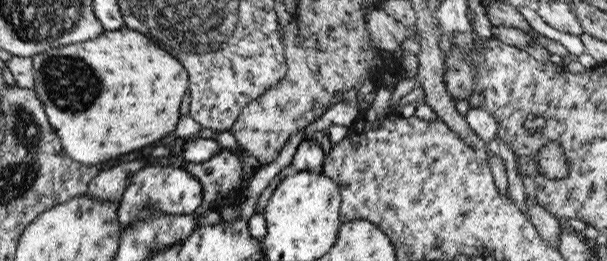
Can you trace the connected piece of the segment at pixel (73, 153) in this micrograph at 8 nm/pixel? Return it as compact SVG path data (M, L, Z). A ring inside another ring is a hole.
M125 25L115 31L104 30L94 40L61 46L31 57L35 77L33 91L43 101L50 124L73 160L86 166L97 166L174 133L181 100L189 89L190 79L182 62L159 47L145 34Z

